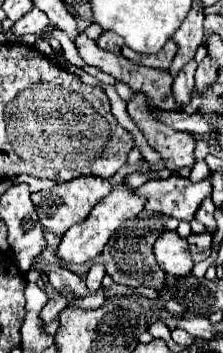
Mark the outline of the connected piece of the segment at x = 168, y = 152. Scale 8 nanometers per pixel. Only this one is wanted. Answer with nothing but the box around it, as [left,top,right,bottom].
[128,95,196,173]

